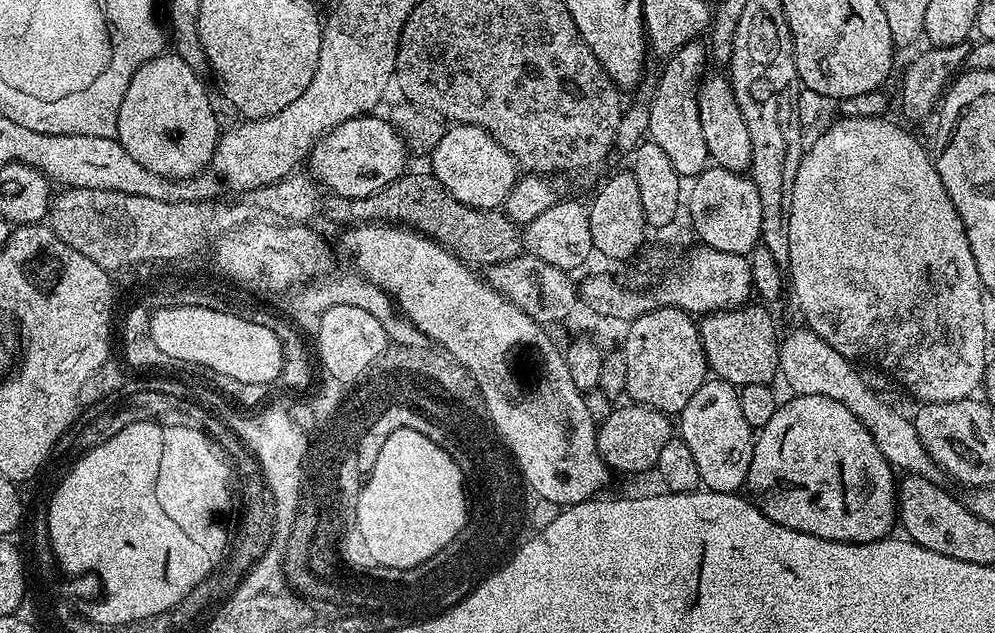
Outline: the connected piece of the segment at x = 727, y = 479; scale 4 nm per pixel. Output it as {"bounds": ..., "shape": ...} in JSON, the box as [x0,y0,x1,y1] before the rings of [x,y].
{"bounds":[678,378,754,494],"shape":[[[709,378],[678,413],[679,439],[690,446],[694,462],[698,465],[700,483],[712,494],[736,494],[748,482],[754,430],[742,415],[742,406],[738,406],[739,397],[737,385]]]}

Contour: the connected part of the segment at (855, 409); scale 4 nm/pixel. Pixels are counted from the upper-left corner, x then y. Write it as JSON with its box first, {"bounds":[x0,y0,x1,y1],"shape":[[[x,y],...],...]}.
{"bounds":[780,328,943,483],"shape":[[[801,328],[788,335],[785,340],[783,337],[780,345],[780,374],[782,378],[784,376],[795,395],[828,397],[842,402],[866,426],[878,450],[893,469],[902,469],[903,473],[920,475],[936,483],[943,479],[942,469],[921,444],[913,421],[880,399],[847,357],[838,354],[833,347],[807,328]]]}

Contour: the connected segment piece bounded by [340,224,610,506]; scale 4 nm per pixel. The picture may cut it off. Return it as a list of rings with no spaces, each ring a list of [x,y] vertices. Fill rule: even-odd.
[[[358,224],[345,227],[341,232],[344,233],[340,236],[340,248],[348,255],[349,262],[357,268],[355,271],[363,279],[388,293],[395,301],[395,307],[416,327],[416,331],[421,337],[426,336],[424,338],[427,338],[434,344],[439,344],[441,340],[444,340],[443,344],[441,344],[442,347],[456,349],[461,366],[476,380],[476,384],[480,388],[481,397],[485,402],[485,410],[488,411],[488,418],[493,427],[496,428],[497,435],[500,436],[503,444],[508,449],[511,459],[514,461],[515,467],[522,477],[523,483],[525,480],[537,492],[535,495],[539,499],[549,500],[557,506],[581,504],[583,500],[599,497],[603,493],[600,491],[608,484],[610,469],[598,454],[598,446],[596,445],[596,429],[598,426],[590,418],[590,410],[586,410],[586,402],[584,401],[585,393],[580,392],[570,379],[570,370],[566,366],[561,349],[559,347],[556,349],[552,345],[551,338],[544,333],[547,331],[545,331],[541,324],[534,318],[527,316],[521,308],[511,304],[502,293],[494,291],[491,284],[488,283],[483,275],[475,276],[472,273],[475,271],[469,265],[465,264],[463,260],[459,260],[447,248],[443,248],[436,241],[431,240],[429,236],[421,236],[420,233],[413,232],[410,228],[390,224]]]

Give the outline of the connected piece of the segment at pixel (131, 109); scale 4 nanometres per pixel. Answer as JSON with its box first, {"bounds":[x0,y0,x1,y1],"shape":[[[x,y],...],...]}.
{"bounds":[116,54,222,180],"shape":[[[174,54],[155,56],[130,78],[118,110],[116,139],[134,162],[142,162],[146,170],[171,180],[187,180],[211,164],[222,127],[200,80],[203,80],[201,73],[190,70]]]}

